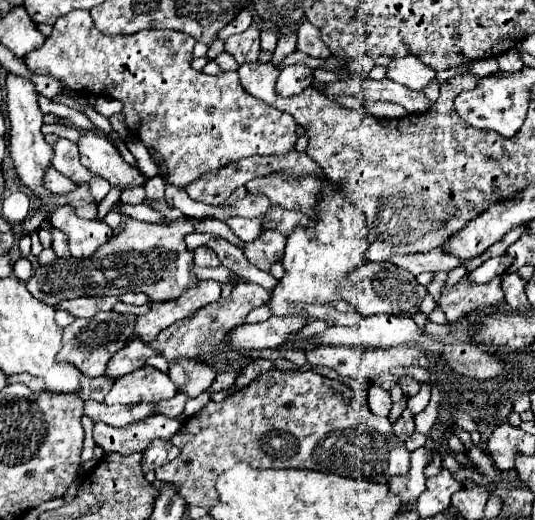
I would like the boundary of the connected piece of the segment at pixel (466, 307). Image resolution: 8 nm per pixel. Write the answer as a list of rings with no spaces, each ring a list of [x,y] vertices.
[[[464,277],[450,291],[442,289],[442,297],[438,301],[450,323],[456,323],[458,319],[466,317],[472,311],[486,307],[500,307],[502,303],[504,303],[504,291],[500,277],[484,285],[468,285],[468,279]]]

